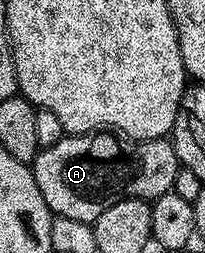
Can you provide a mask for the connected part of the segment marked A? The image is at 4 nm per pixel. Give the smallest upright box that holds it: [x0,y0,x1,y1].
[33,132,180,223]

